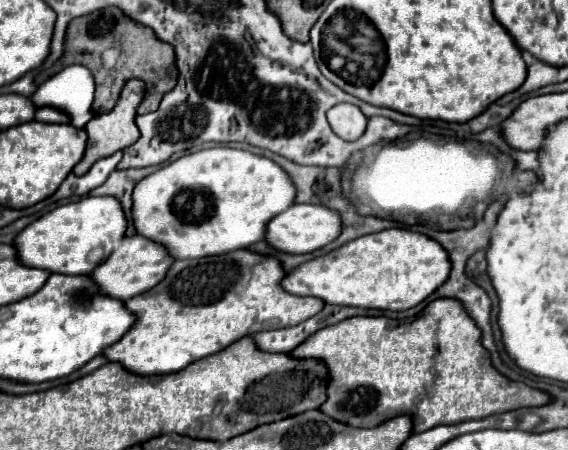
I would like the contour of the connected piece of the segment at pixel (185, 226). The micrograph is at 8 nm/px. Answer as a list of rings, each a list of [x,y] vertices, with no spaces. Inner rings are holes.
[[[210,148],[186,154],[140,180],[132,192],[132,224],[136,234],[164,246],[174,260],[216,256],[262,240],[268,220],[292,206],[294,196],[290,176],[272,160],[236,148]]]

